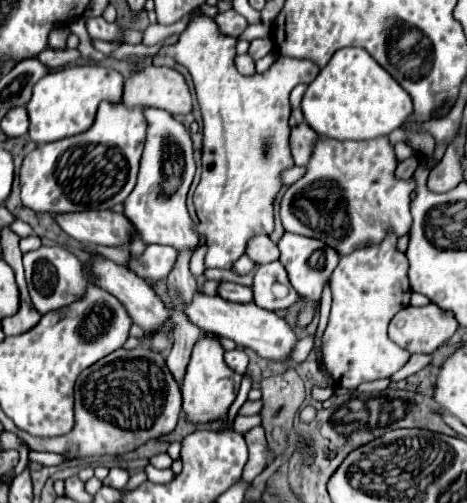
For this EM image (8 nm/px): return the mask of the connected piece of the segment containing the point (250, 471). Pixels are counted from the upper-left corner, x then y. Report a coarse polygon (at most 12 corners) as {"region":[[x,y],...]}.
{"region":[[260,426],[244,434],[250,460],[242,478],[252,482],[268,464],[268,444]]}

